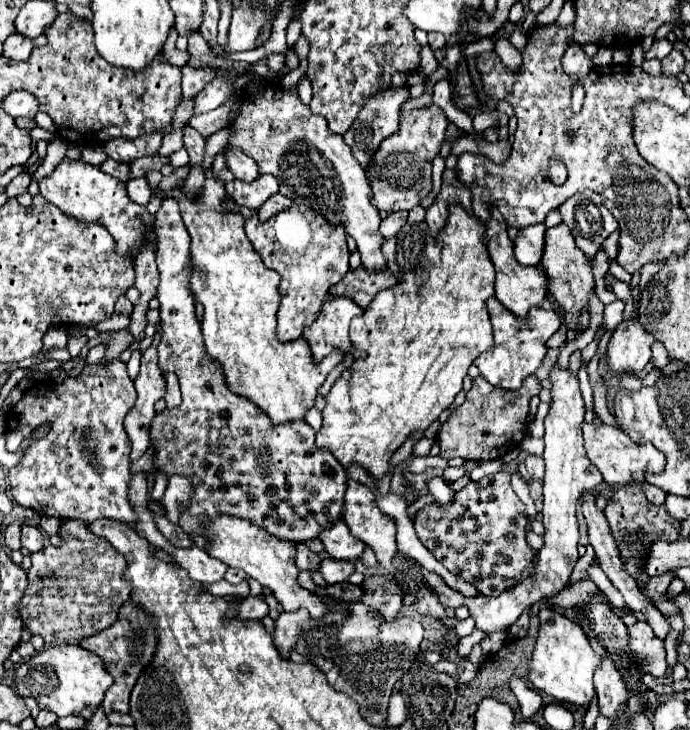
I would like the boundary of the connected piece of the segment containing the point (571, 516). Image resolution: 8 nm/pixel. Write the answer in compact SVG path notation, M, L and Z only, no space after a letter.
M557 364L551 368L549 374L551 380L551 404L549 404L549 414L545 416L545 478L543 478L543 524L545 524L545 546L539 550L539 562L537 562L537 576L527 576L519 584L515 584L511 590L499 594L499 596L475 596L467 598L455 590L451 590L441 576L427 572L413 560L409 560L409 570L415 570L431 590L439 596L443 606L459 608L465 606L469 610L469 616L475 620L477 630L481 632L501 632L507 630L519 616L521 612L529 606L539 602L541 598L551 598L559 594L565 584L569 582L569 576L573 572L575 562L579 560L577 554L577 540L579 540L579 530L577 530L577 518L575 518L575 504L581 496L583 490L587 488L597 488L603 482L601 472L591 466L591 462L585 456L585 446L583 446L583 434L581 434L581 424L583 424L583 414L585 414L585 404L581 398L579 390L579 378L571 374L569 370L559 368Z

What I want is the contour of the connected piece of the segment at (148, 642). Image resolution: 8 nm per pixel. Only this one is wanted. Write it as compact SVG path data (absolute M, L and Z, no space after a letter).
M127 600L121 606L119 618L117 618L117 622L113 626L97 632L95 636L87 636L87 638L79 640L79 646L83 646L89 652L97 654L103 660L105 670L113 676L113 684L105 692L105 700L103 700L105 714L109 714L109 712L123 712L123 714L127 714L129 712L131 688L135 686L141 670L153 660L155 648L157 648L157 626L151 620L151 616L139 604Z

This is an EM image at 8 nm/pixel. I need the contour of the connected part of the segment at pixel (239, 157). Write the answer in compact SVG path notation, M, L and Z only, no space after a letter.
M227 150L227 164L229 164L229 170L233 172L233 176L241 182L253 182L259 178L259 166L255 164L255 160L245 156L243 152Z

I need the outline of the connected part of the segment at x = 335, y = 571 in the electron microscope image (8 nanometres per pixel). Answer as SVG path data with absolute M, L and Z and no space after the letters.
M325 558L321 562L321 574L329 584L343 582L349 574L355 572L355 564L351 560L335 560L335 558Z

